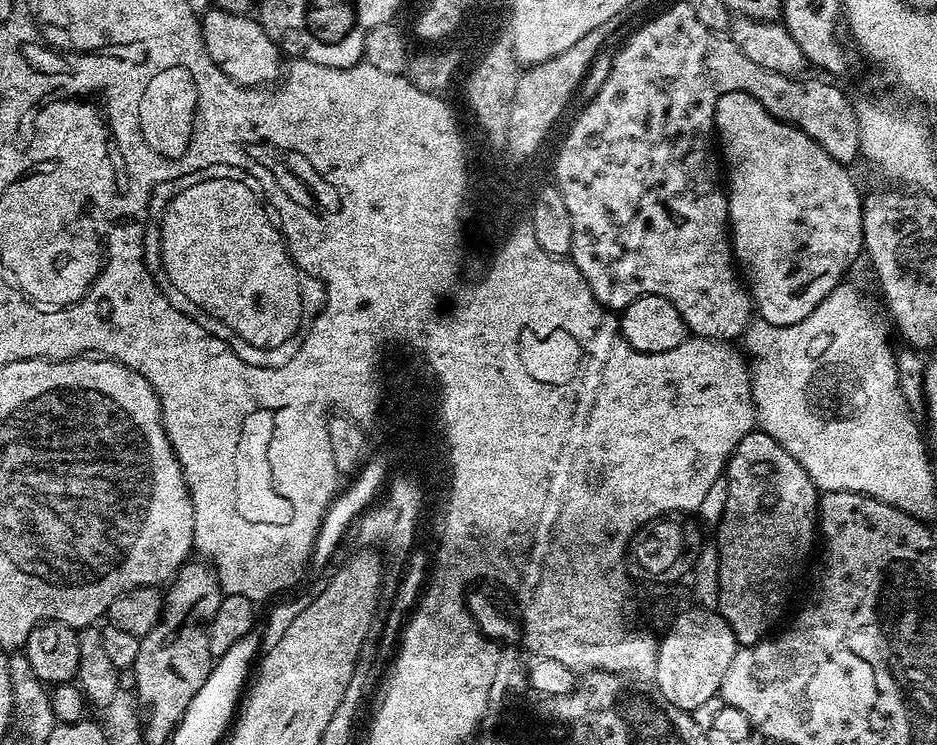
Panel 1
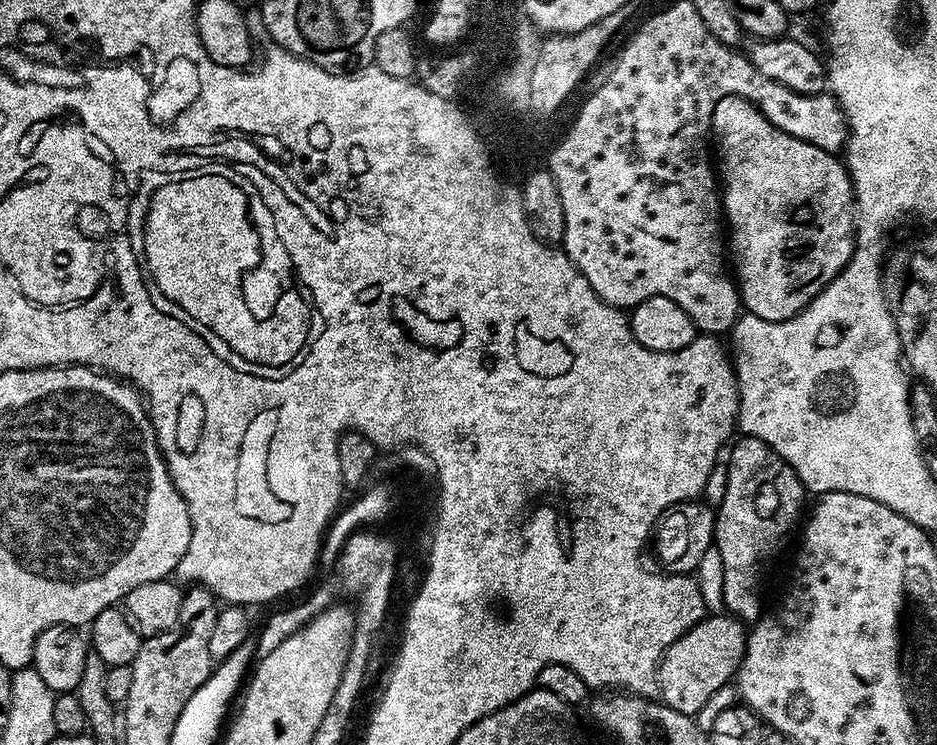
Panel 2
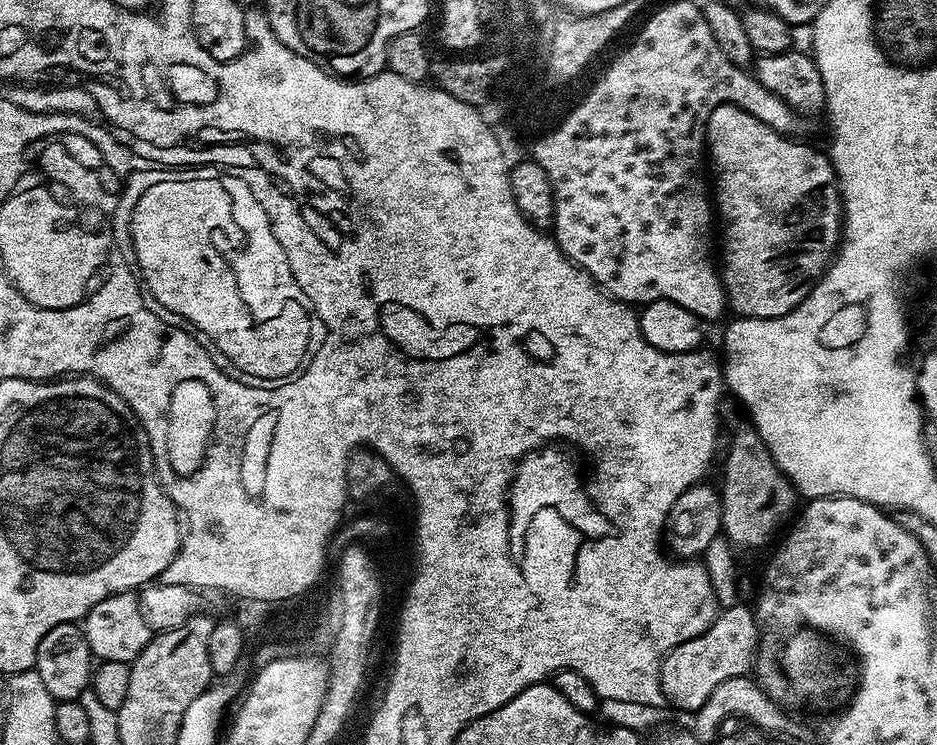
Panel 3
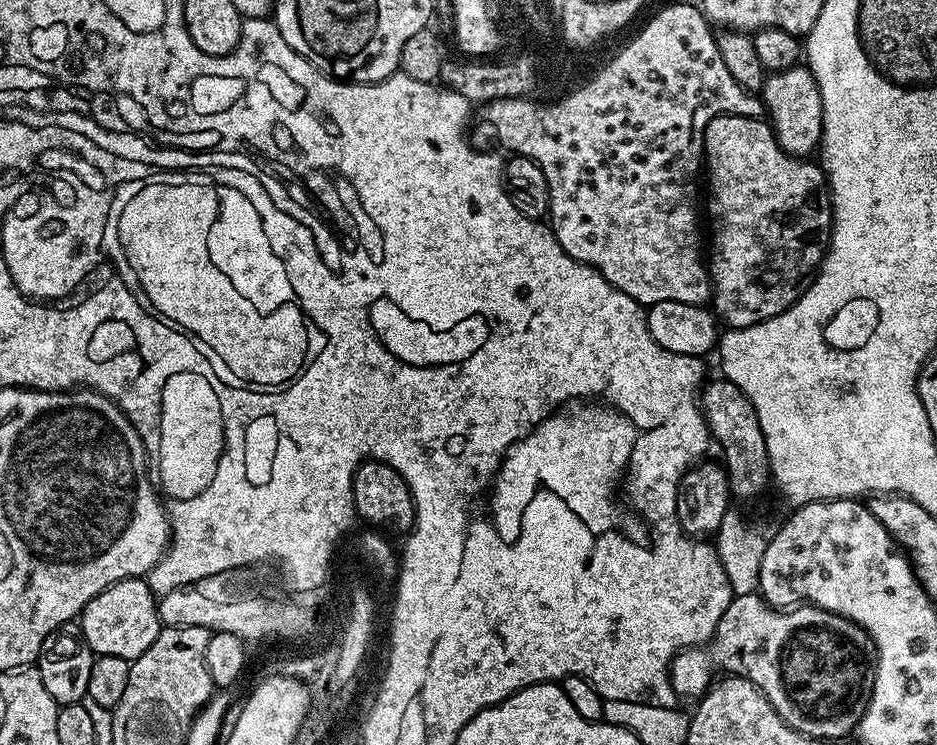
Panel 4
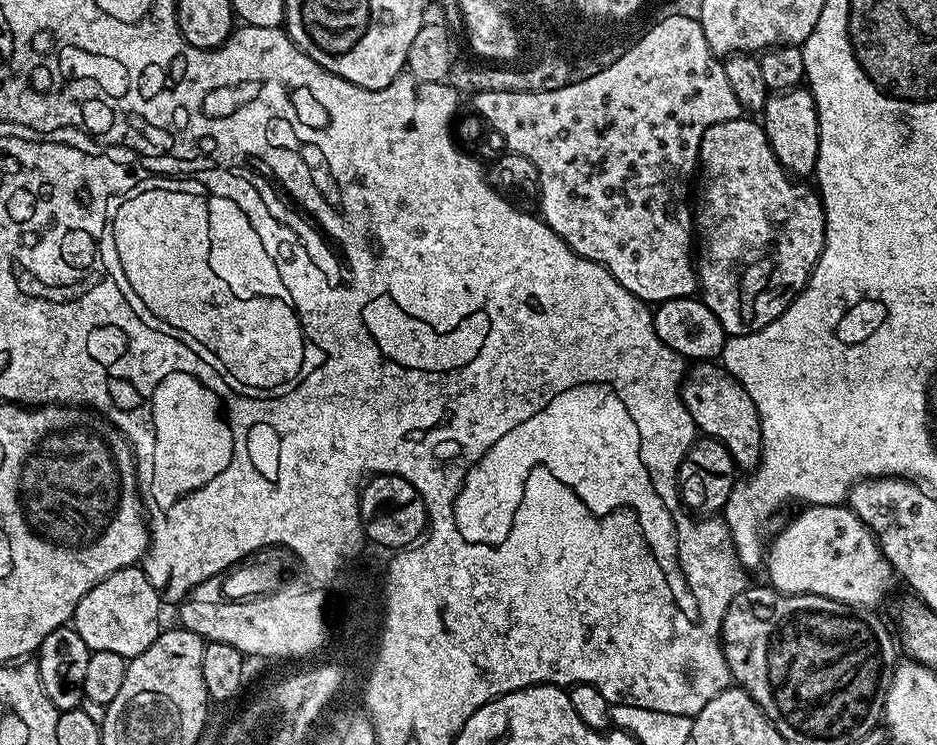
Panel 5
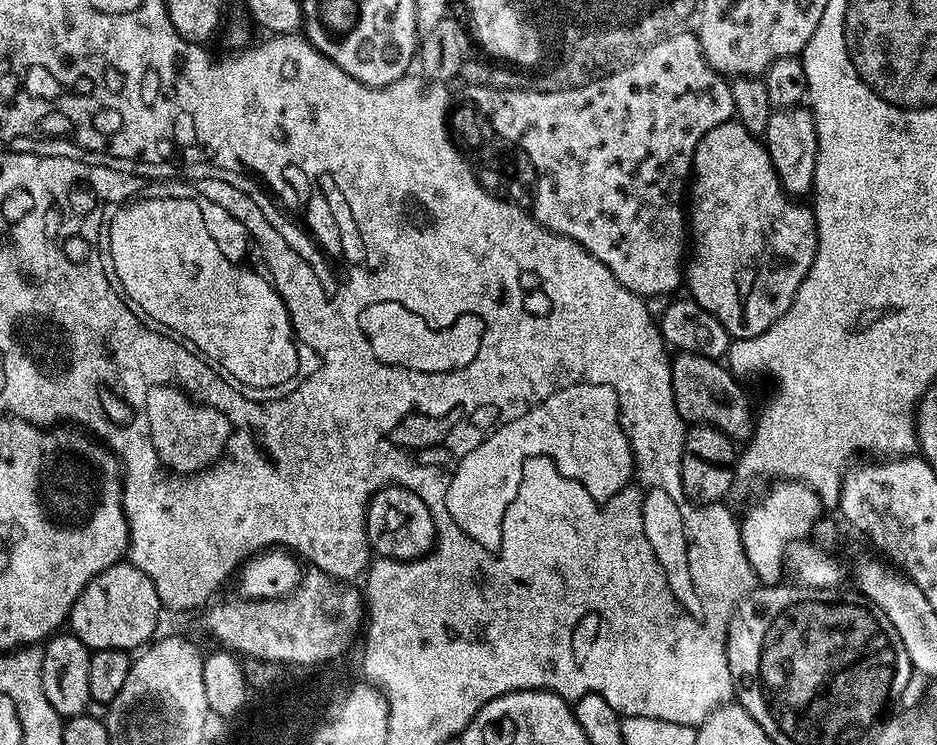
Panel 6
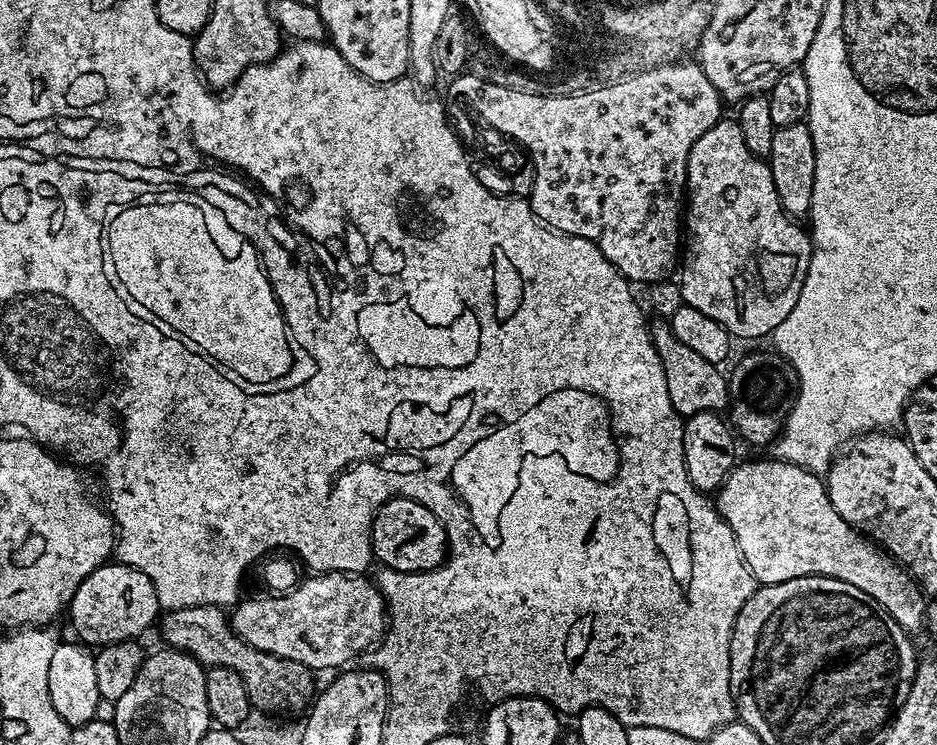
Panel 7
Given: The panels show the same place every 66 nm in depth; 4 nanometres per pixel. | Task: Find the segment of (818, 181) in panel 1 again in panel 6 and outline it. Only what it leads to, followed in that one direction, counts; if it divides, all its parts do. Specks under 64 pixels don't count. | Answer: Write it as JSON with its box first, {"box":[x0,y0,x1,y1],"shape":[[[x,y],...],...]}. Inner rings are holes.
{"box":[686,118,816,340],"shape":[[[735,118],[714,126],[714,130],[698,142],[692,170],[694,183],[690,196],[696,201],[690,204],[690,255],[686,260],[686,288],[688,284],[692,291],[689,292],[691,299],[702,306],[702,310],[714,314],[732,340],[754,338],[770,330],[770,326],[774,326],[774,322],[790,310],[798,294],[798,286],[802,286],[814,262],[816,213],[799,199],[789,197],[770,162],[768,149]]]}

